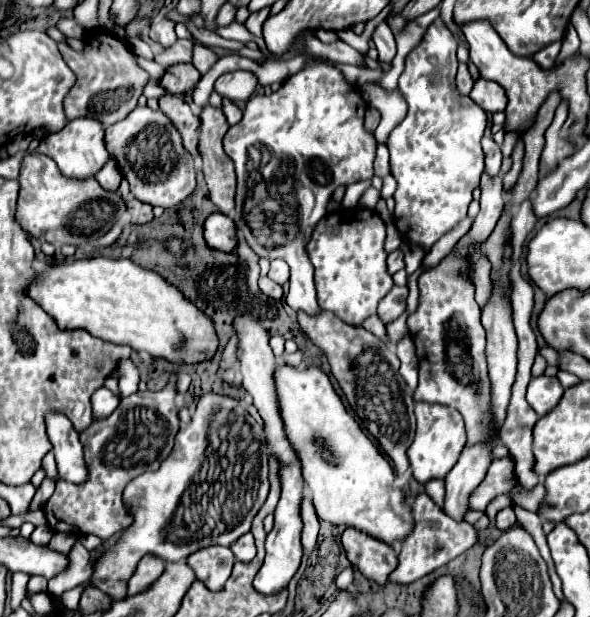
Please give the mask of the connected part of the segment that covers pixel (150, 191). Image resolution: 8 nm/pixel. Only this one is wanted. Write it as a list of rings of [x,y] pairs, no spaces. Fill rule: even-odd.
[[[137,106],[125,120],[105,130],[105,146],[121,174],[127,178],[131,194],[145,204],[171,208],[195,190],[193,158],[183,148],[179,130],[175,130],[173,122],[161,110]]]

